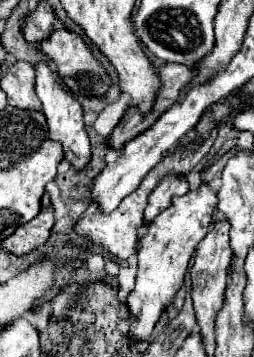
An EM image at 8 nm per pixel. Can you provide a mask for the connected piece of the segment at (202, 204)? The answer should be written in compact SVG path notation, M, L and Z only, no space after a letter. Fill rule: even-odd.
M168 174L164 176L164 180L160 180L160 184L148 196L148 206L144 210L146 224L156 214L158 216L148 224L148 232L138 242L138 276L136 276L136 286L128 296L130 322L134 324L134 330L130 336L132 340L146 340L152 334L152 328L158 322L160 314L180 290L188 262L192 254L196 252L198 242L212 230L212 214L218 202L216 192L204 182L200 184L198 190L190 190L190 192L188 190L190 188L184 174L172 174L172 176Z

